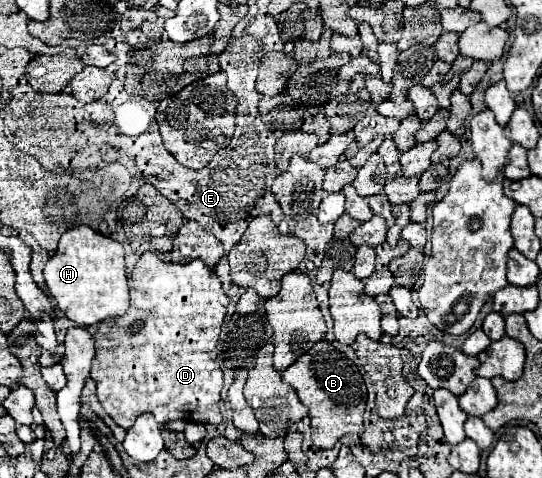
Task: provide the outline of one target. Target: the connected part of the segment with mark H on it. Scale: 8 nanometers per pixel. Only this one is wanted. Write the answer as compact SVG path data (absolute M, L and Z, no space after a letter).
M78 225L62 233L56 253L44 265L44 279L50 295L58 303L58 309L82 327L124 315L128 309L124 247L88 225Z

